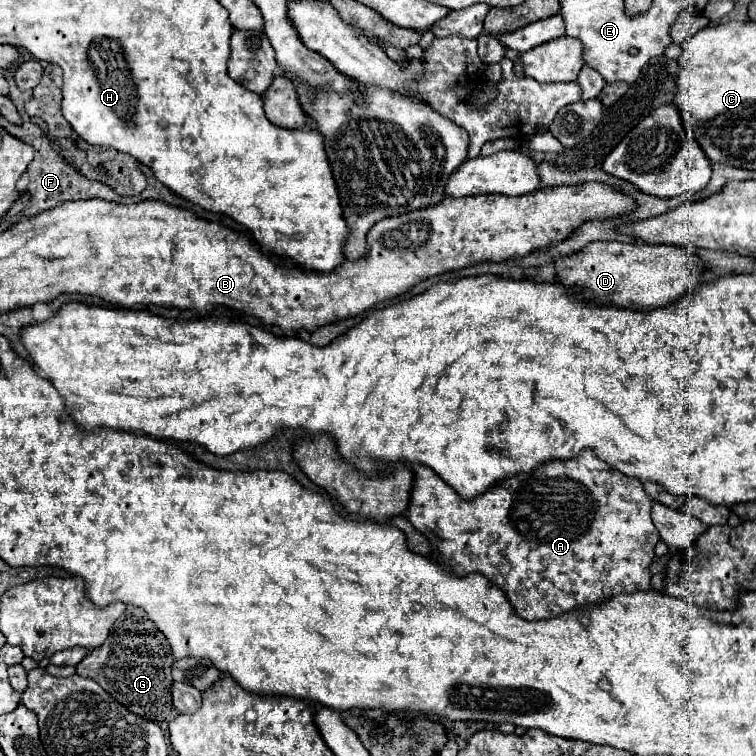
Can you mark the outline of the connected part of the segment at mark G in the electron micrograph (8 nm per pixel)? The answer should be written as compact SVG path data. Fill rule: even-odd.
M128 607L112 625L106 643L90 651L78 663L78 675L98 681L116 701L126 705L142 719L162 723L172 711L172 649L162 631L146 617L140 607Z

